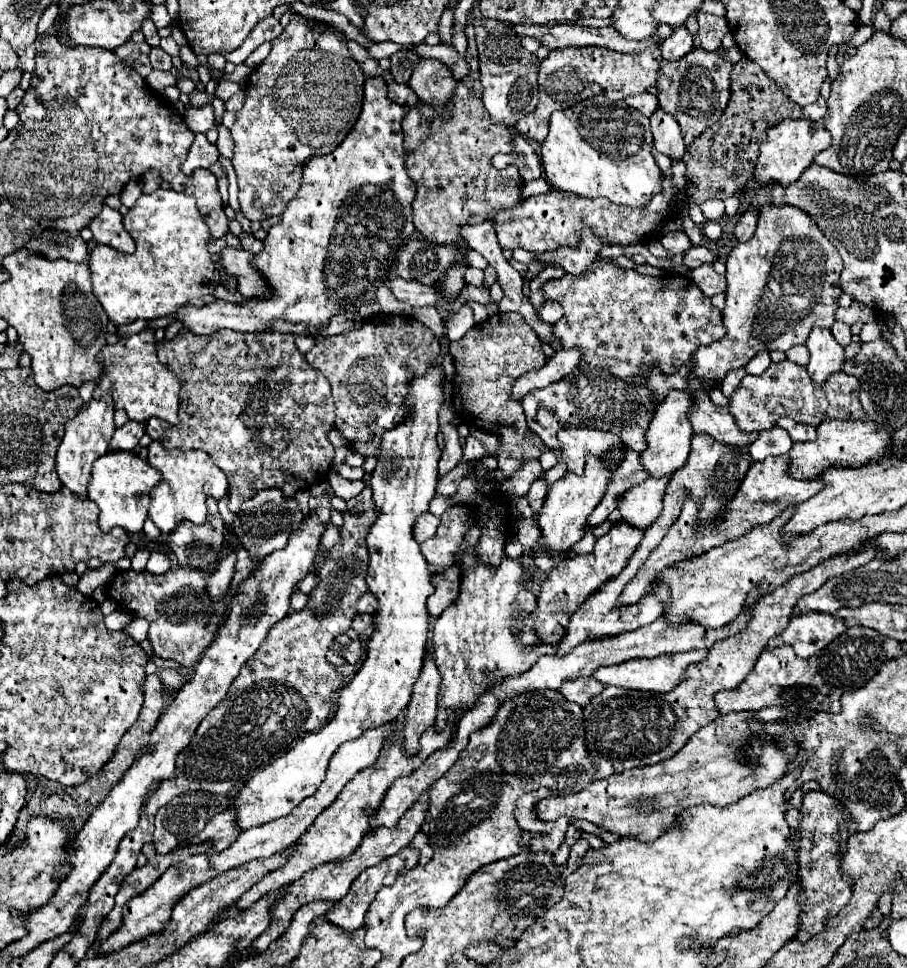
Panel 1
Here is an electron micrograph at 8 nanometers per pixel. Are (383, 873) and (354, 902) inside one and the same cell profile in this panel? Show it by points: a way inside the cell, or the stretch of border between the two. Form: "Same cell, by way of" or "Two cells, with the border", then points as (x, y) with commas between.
Same cell, by way of (370, 891)

